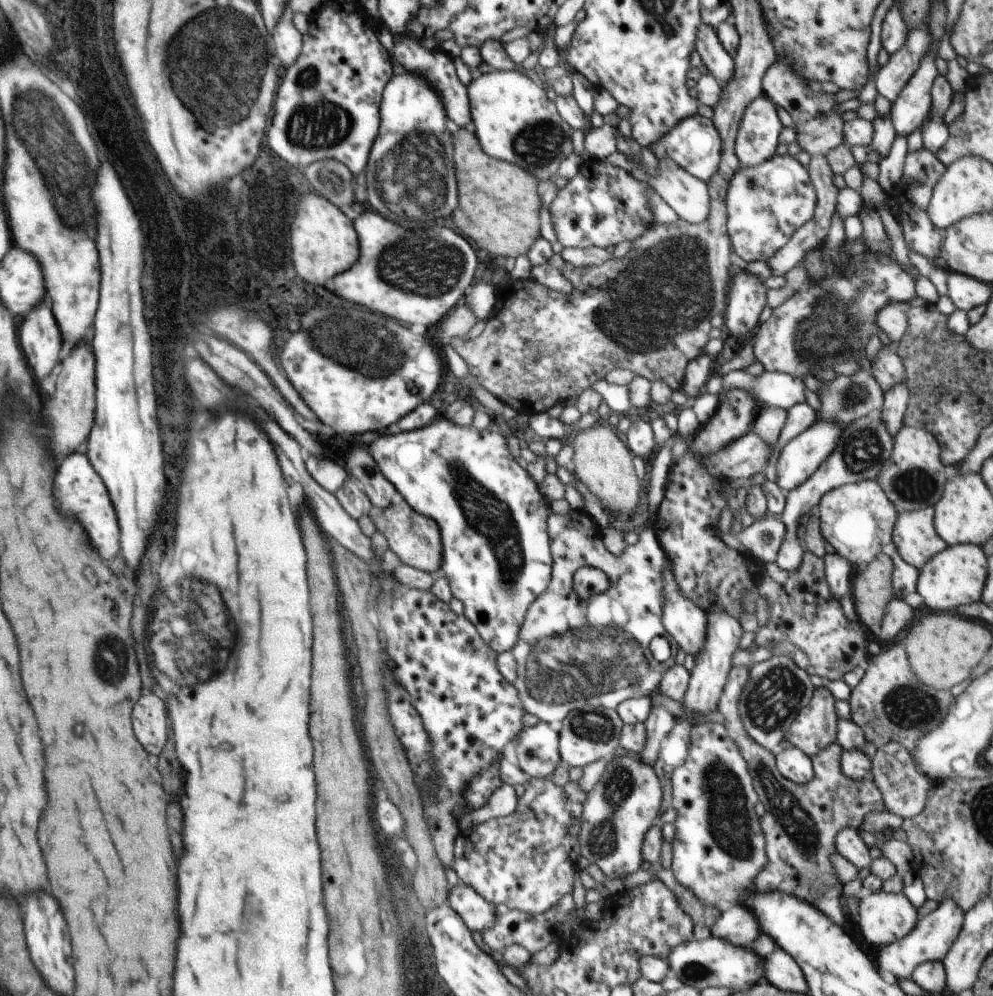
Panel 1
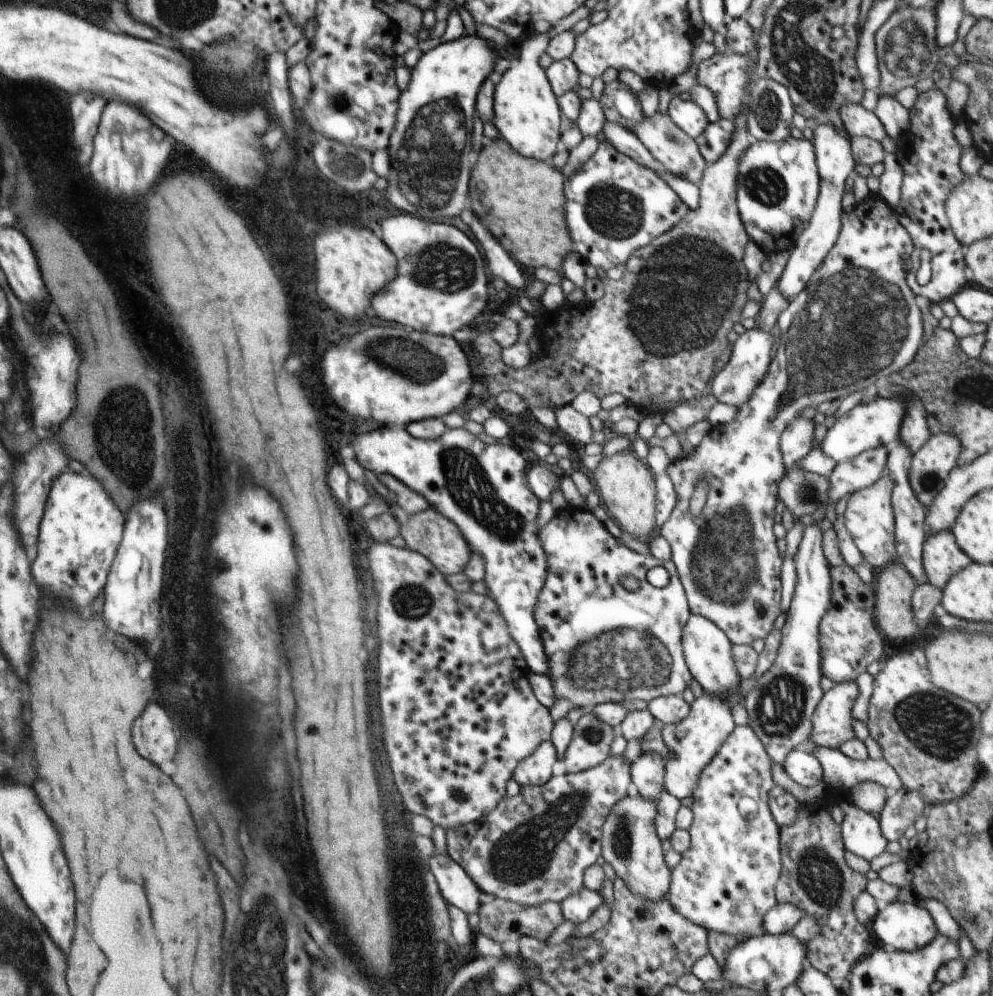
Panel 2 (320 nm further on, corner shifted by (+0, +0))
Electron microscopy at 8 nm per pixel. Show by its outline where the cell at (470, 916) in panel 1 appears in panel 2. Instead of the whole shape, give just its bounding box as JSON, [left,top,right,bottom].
[430,854,479,914]

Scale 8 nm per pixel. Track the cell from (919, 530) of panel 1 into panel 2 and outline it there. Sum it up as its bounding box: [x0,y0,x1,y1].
[924,530,971,591]

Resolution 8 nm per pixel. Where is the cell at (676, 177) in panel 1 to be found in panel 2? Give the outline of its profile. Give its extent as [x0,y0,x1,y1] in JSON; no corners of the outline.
[631,111,705,184]

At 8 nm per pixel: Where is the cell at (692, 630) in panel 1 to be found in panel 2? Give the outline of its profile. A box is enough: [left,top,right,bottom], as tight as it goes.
[681,614,744,708]

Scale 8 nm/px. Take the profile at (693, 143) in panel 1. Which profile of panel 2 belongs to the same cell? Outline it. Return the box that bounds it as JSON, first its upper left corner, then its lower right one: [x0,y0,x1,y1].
[695,118,734,162]

